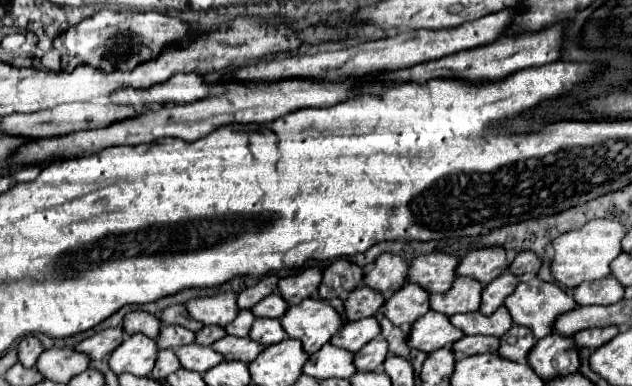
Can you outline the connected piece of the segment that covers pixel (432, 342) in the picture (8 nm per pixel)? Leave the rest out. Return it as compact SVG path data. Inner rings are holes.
M428 311L426 315L422 315L418 321L410 325L408 347L424 351L424 353L432 353L436 349L450 347L460 337L462 333L458 333L458 329L450 325L446 315Z

